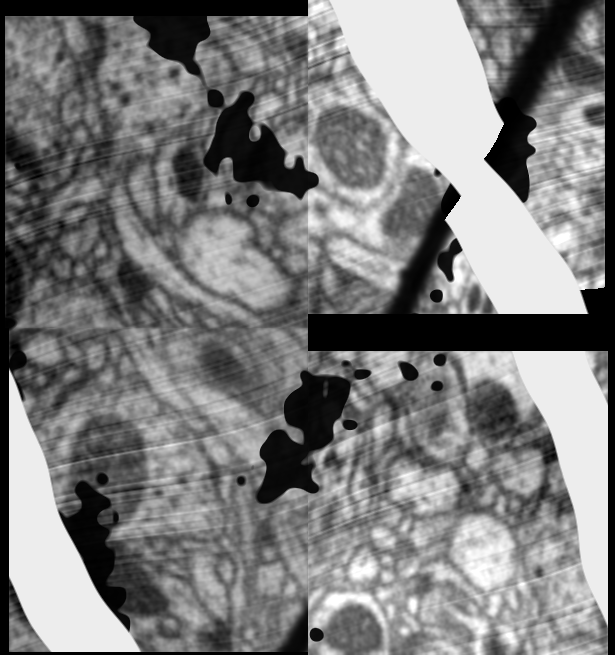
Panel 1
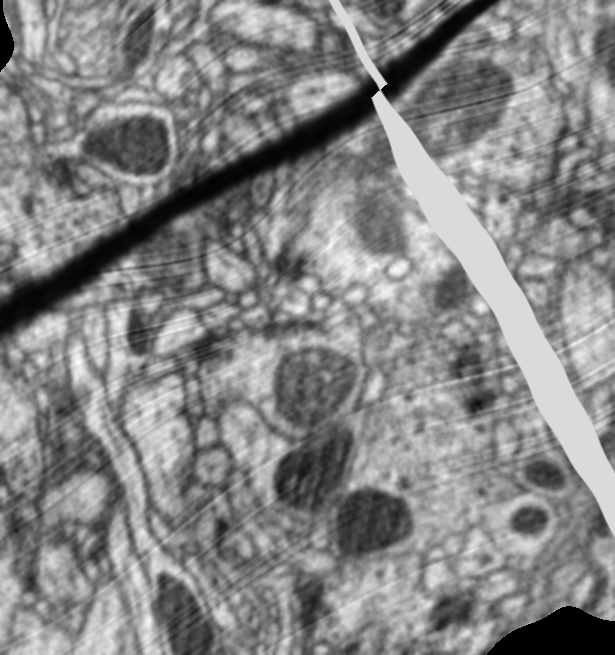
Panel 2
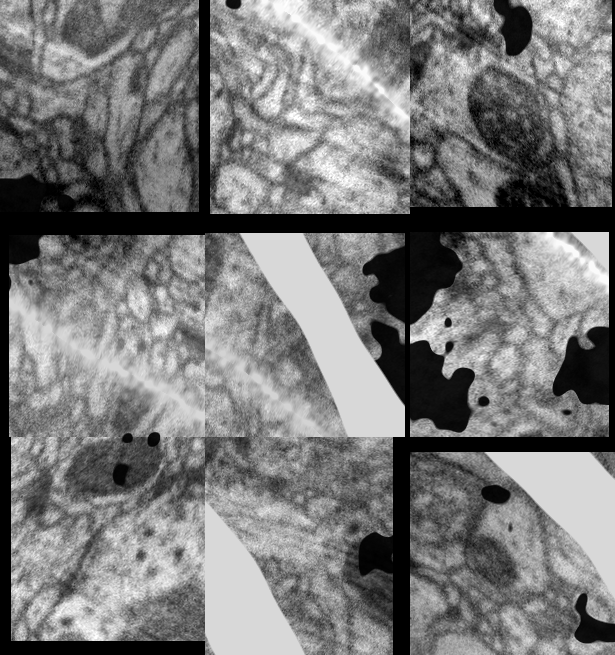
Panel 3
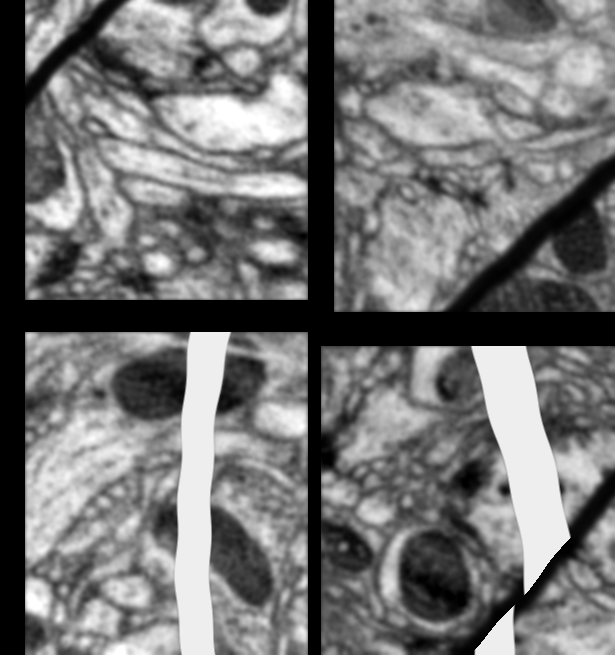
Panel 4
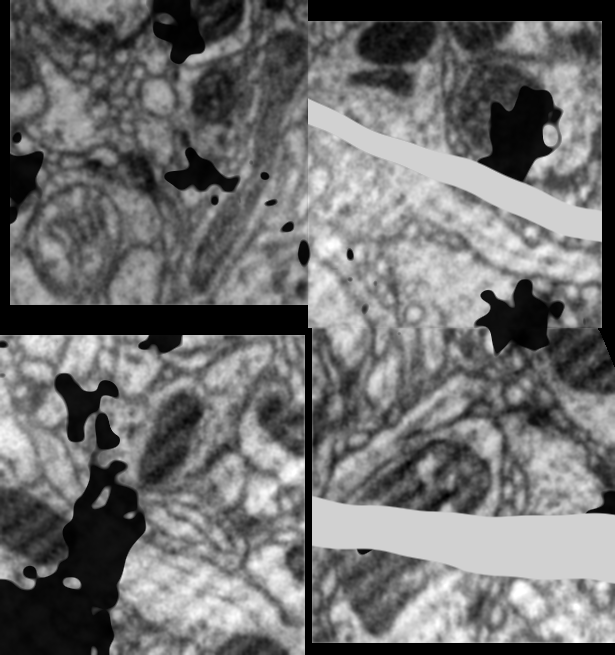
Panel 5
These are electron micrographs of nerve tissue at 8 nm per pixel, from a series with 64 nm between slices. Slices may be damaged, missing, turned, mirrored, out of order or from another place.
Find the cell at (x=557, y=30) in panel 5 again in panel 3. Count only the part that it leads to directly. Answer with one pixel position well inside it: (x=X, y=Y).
(x=434, y=185)

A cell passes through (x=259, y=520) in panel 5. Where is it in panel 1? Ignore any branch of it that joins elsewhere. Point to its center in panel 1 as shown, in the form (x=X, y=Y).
(x=528, y=472)

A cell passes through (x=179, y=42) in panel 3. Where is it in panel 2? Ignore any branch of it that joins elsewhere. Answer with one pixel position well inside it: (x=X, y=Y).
(x=185, y=329)

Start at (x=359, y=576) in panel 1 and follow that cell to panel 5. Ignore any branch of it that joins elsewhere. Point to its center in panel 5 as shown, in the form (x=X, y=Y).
(x=157, y=97)

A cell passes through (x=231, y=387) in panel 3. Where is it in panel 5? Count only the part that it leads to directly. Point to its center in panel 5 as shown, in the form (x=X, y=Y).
(x=136, y=368)

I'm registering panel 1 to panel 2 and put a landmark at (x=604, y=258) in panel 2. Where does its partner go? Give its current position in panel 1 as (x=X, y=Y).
(x=295, y=583)

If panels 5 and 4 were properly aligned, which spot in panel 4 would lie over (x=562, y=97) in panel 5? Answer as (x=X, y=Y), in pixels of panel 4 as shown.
(x=163, y=20)

